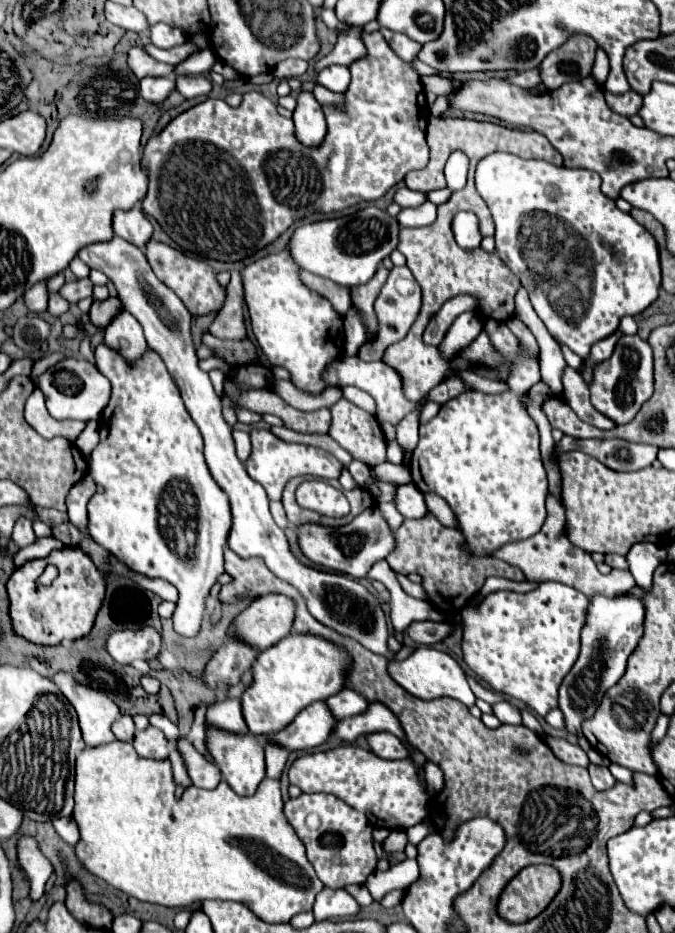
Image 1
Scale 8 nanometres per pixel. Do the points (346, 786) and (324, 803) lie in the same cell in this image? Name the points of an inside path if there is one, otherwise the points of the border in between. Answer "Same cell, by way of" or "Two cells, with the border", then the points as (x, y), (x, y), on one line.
Two cells, with the border (302, 793), (334, 794), (337, 798), (351, 806), (351, 808), (364, 812), (369, 824), (374, 829)

